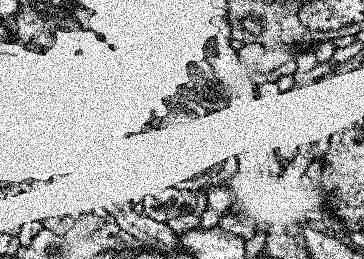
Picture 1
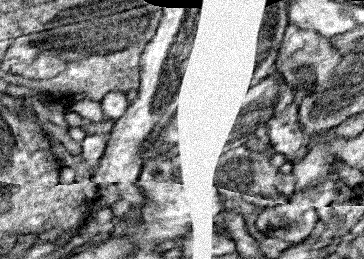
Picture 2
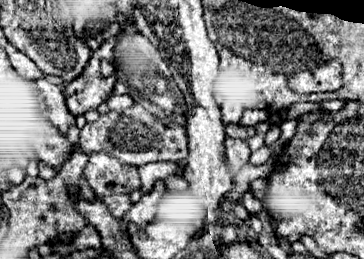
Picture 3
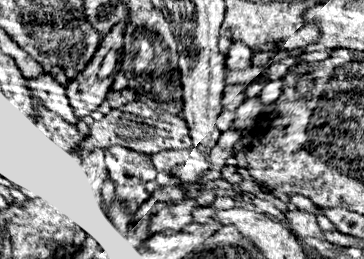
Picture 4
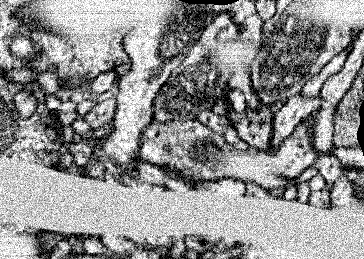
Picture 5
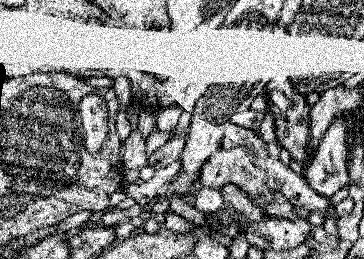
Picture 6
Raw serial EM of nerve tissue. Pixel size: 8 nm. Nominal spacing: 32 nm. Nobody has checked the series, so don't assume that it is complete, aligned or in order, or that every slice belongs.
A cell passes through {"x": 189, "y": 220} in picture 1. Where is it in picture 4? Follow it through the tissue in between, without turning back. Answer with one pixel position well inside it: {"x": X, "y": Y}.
{"x": 135, "y": 196}

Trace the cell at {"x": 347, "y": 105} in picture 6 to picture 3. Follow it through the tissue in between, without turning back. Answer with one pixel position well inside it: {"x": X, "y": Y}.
{"x": 48, "y": 97}

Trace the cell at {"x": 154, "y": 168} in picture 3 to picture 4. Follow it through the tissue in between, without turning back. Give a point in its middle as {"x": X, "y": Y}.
{"x": 163, "y": 163}

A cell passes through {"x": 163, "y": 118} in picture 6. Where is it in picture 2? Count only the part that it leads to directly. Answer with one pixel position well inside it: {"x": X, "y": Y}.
{"x": 115, "y": 106}

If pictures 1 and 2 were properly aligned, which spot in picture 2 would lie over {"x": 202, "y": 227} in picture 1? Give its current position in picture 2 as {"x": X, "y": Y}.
{"x": 249, "y": 251}

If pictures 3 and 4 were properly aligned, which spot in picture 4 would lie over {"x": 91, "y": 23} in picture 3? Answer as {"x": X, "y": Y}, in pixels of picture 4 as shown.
{"x": 103, "y": 8}

